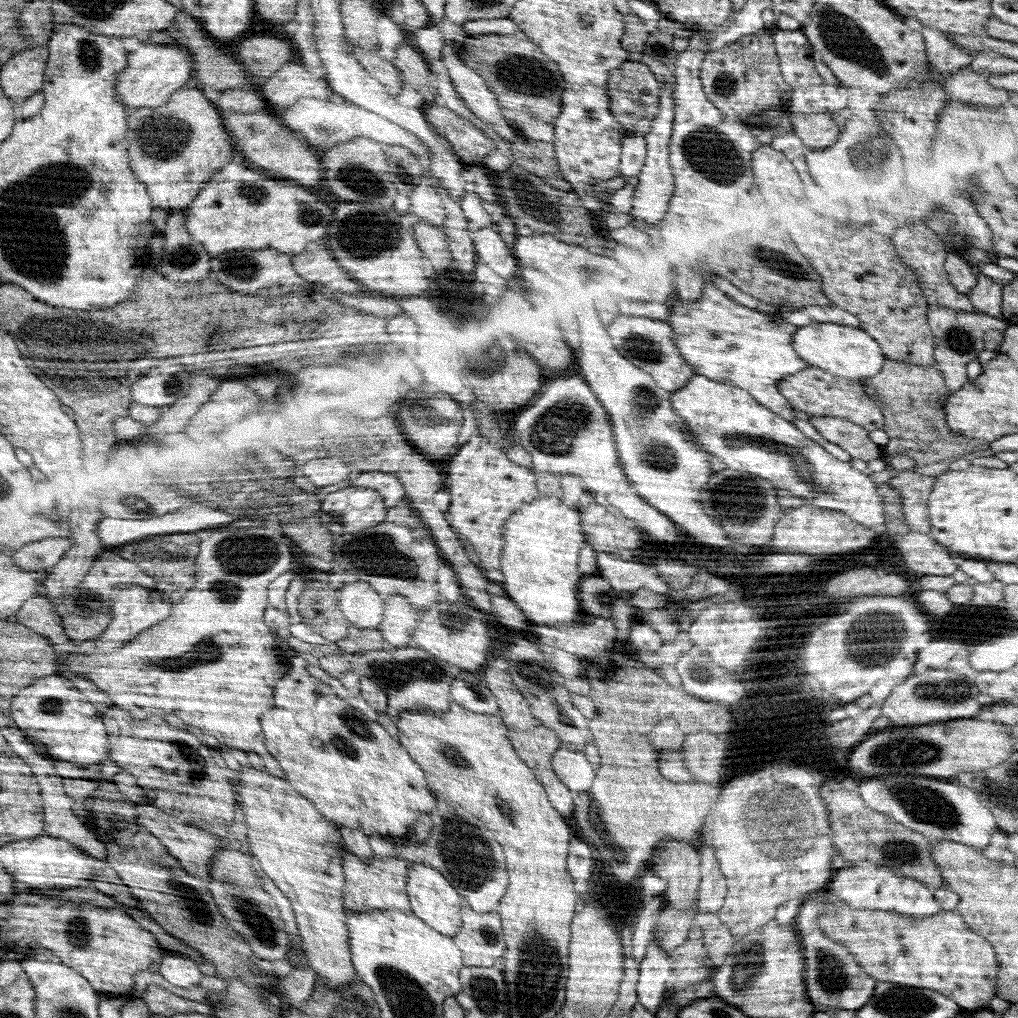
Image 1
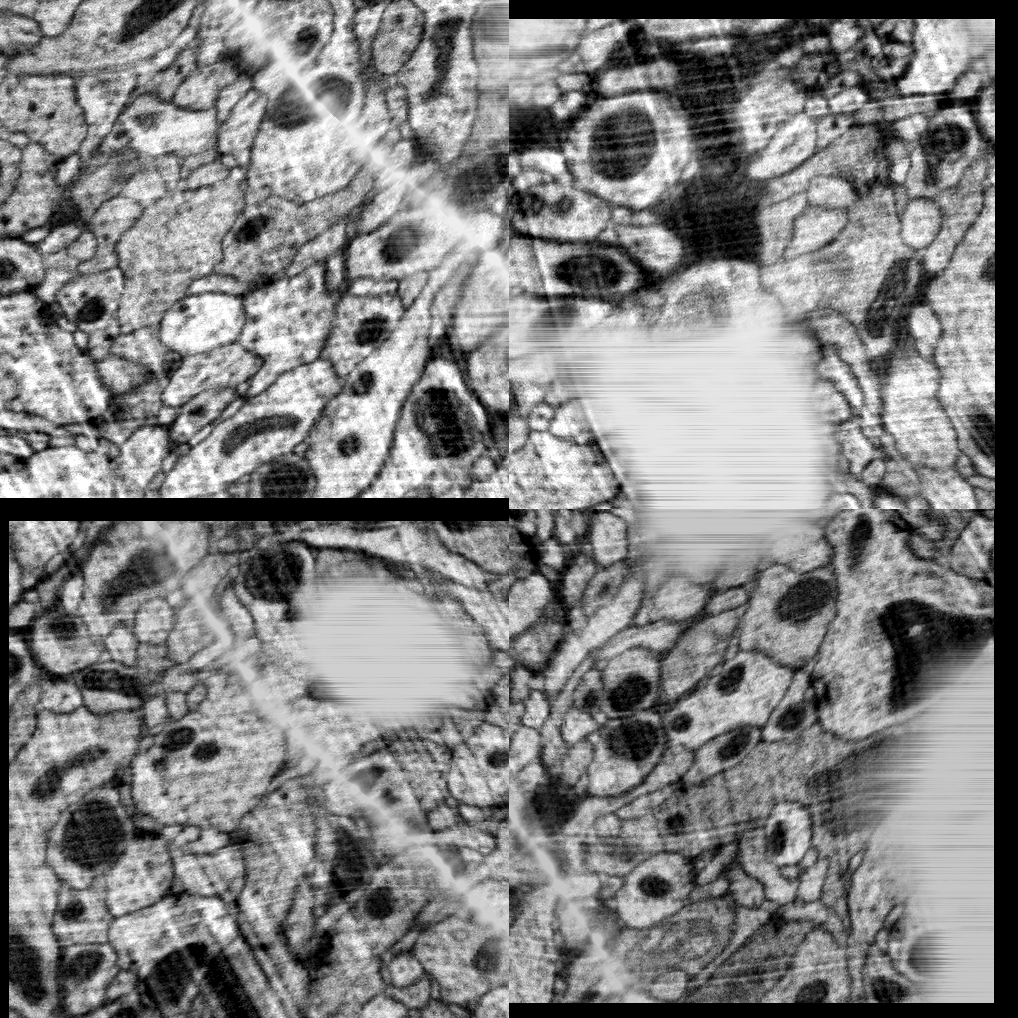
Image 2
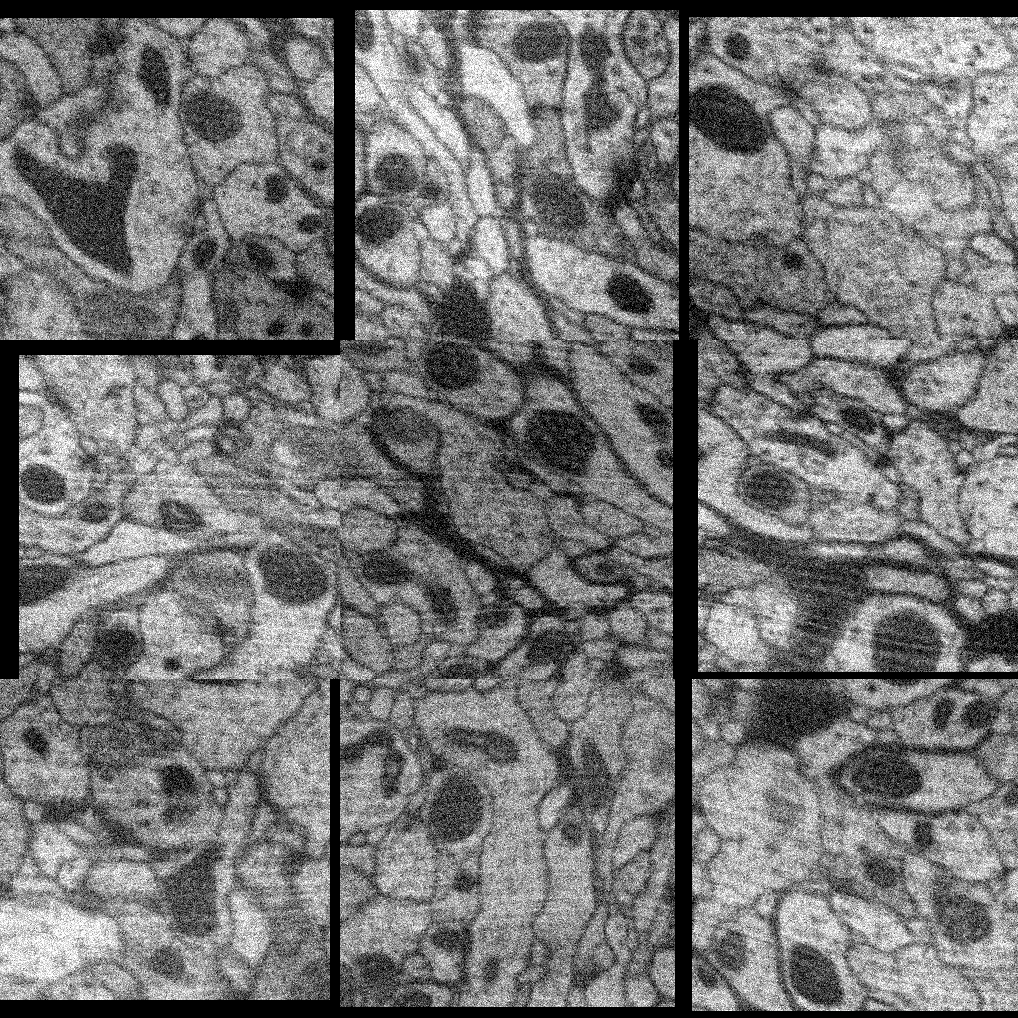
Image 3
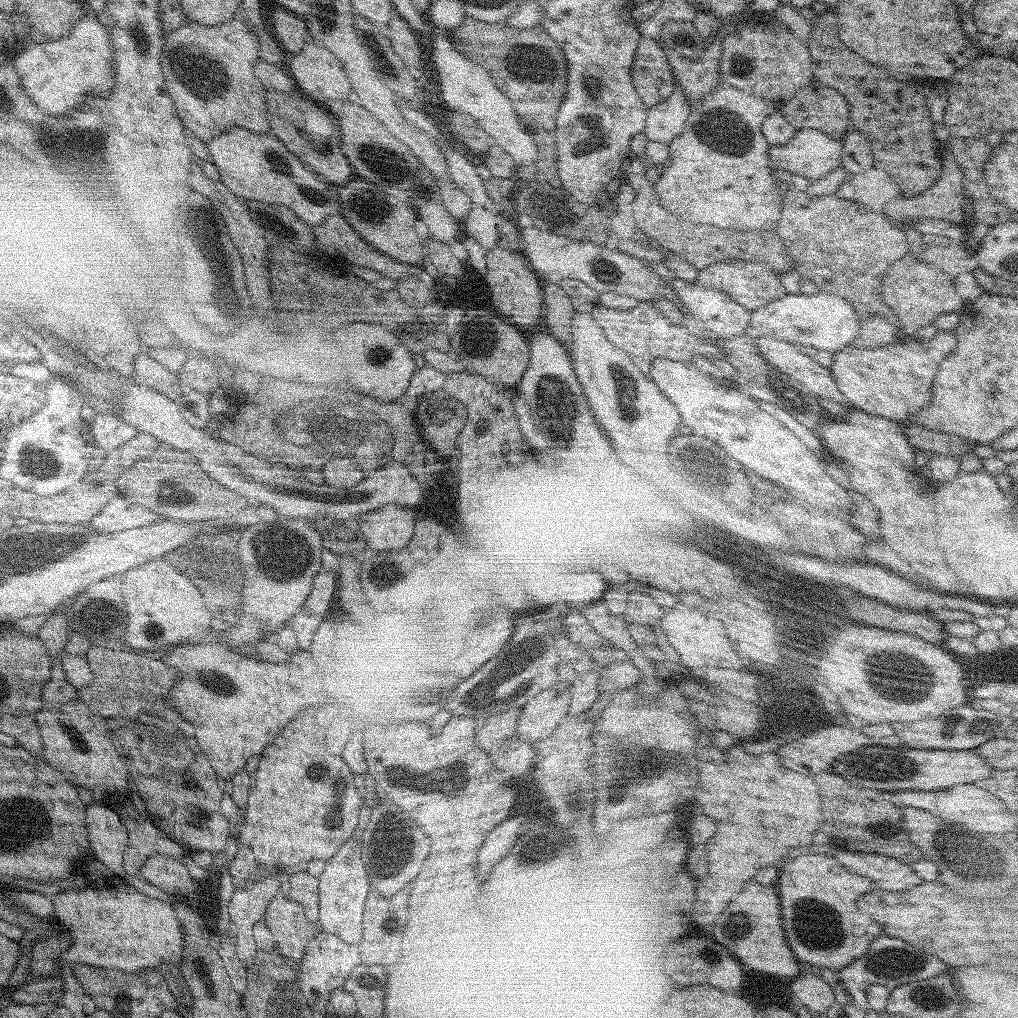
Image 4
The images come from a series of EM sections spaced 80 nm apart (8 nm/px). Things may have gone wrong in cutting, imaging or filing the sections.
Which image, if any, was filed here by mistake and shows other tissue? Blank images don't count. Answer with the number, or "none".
none

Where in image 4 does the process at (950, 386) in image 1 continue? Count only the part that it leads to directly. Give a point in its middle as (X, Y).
(918, 293)

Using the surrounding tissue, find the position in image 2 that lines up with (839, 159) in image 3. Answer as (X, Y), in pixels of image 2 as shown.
(205, 143)

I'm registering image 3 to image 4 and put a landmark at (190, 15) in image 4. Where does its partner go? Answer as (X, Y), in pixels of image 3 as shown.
(207, 55)

